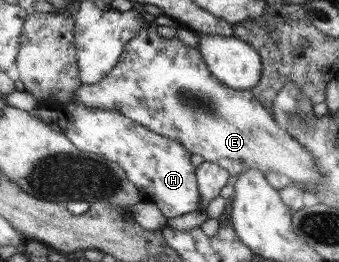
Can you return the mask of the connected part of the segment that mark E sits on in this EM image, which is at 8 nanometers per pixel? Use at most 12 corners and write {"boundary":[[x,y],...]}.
{"boundary":[[127,43],[77,97],[179,142],[231,177],[322,185],[311,151],[199,49]]}

